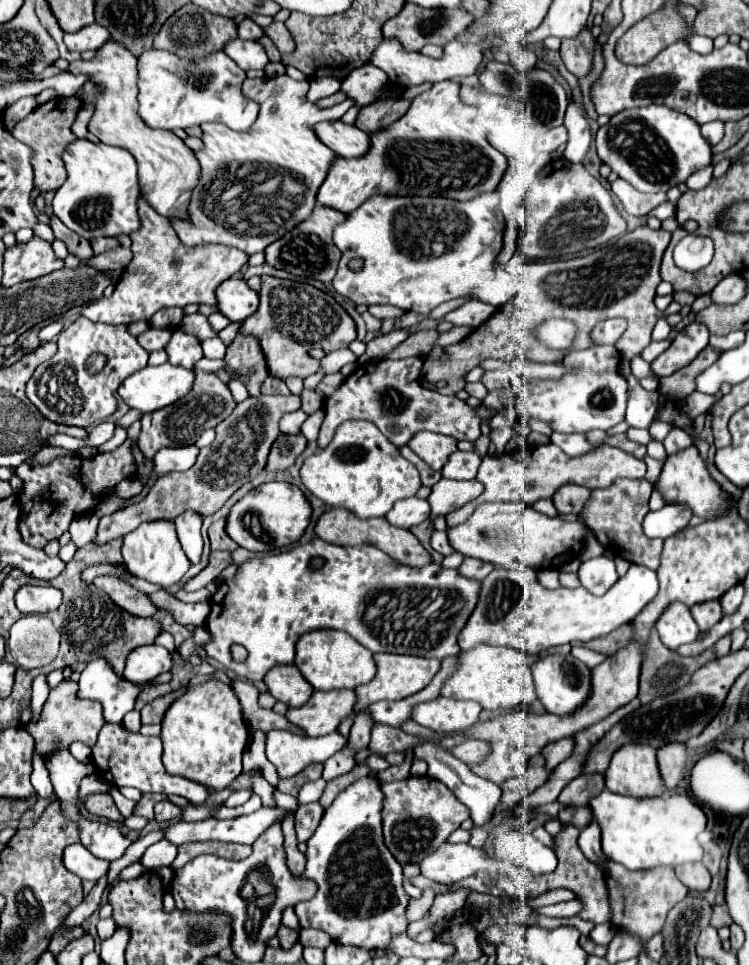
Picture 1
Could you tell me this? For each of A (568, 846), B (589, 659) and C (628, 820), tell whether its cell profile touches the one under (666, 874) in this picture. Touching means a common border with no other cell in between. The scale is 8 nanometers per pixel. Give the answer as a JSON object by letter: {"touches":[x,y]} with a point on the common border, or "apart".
{"A":{"touches":[608,896]},"B":"apart","C":{"touches":[639,868]}}

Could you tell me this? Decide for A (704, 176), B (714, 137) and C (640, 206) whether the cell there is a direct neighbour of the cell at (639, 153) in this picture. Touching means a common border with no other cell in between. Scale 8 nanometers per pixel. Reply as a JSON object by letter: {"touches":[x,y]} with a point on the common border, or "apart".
{"A":{"touches":[696,170]},"B":{"touches":[704,137]},"C":{"touches":[638,189]}}

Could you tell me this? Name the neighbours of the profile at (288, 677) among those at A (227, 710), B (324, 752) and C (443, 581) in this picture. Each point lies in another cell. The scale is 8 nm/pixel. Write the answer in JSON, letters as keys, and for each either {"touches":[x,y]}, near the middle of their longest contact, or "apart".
{"A":"apart","B":"apart","C":{"touches":[276,665]}}

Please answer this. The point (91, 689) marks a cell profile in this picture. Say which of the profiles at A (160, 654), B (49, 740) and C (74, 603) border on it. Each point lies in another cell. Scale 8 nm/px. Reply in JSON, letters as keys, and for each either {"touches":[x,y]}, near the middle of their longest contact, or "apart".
{"A":{"touches":[131,682]},"B":{"touches":[86,698]},"C":{"touches":[108,664]}}

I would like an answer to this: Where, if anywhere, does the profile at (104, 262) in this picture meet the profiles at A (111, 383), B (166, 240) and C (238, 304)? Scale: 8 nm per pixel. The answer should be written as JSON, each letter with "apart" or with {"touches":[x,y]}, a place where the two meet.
{"A":"apart","B":{"touches":[130,259]},"C":"apart"}

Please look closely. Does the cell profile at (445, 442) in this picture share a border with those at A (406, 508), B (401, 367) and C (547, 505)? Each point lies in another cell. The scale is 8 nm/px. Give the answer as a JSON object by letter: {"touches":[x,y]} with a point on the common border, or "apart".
{"A":"apart","B":{"touches":[433,432]},"C":"apart"}

